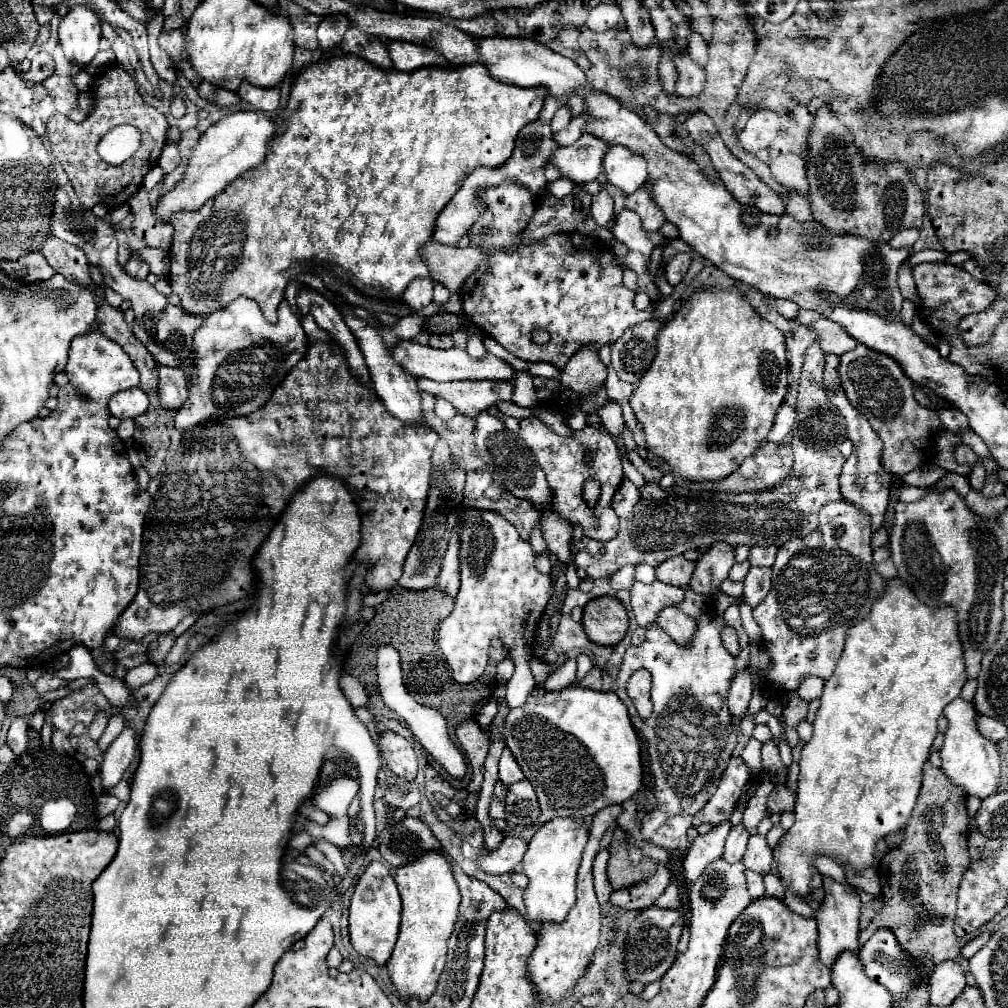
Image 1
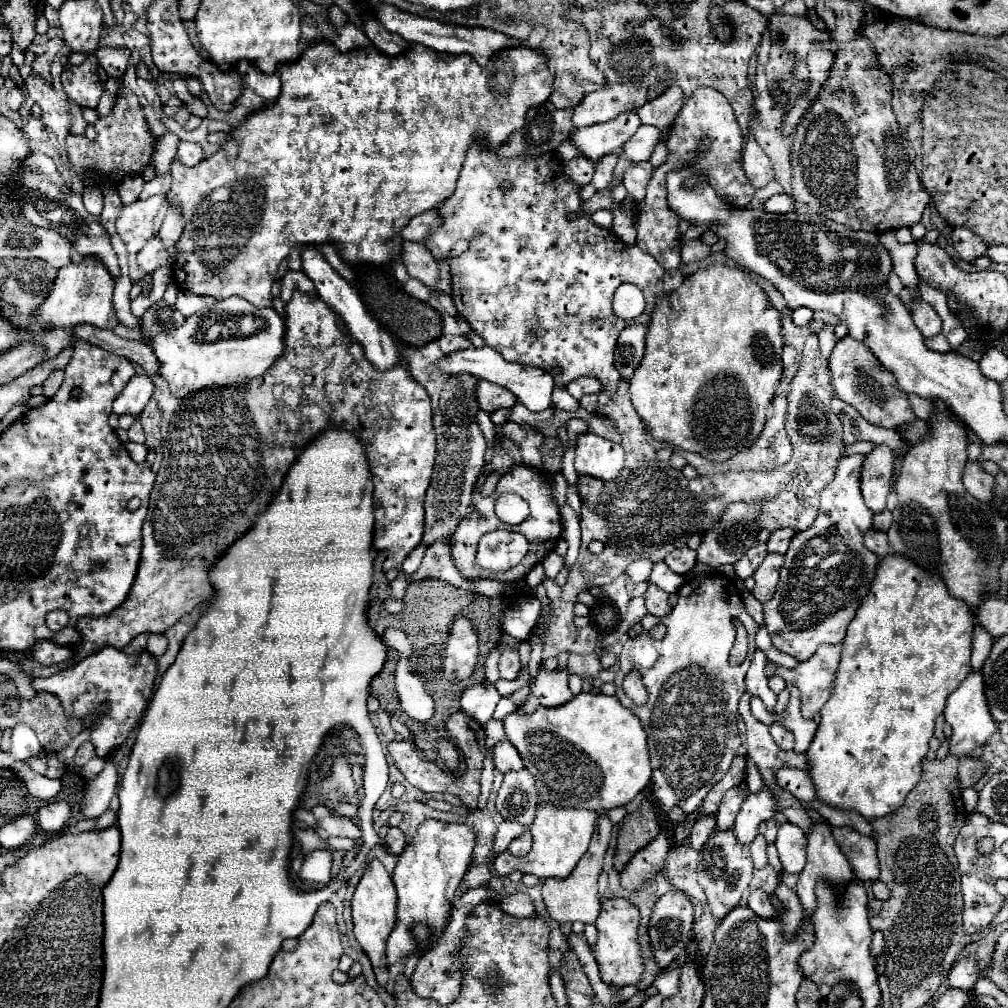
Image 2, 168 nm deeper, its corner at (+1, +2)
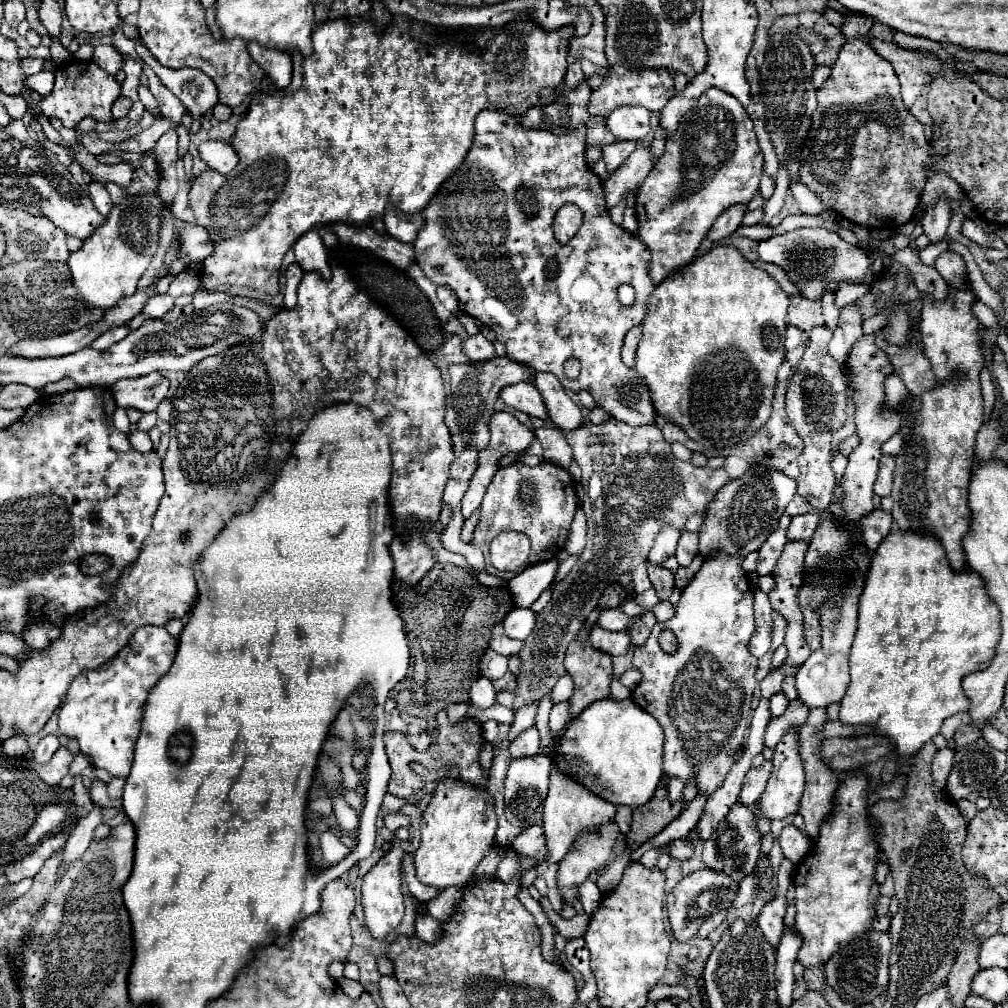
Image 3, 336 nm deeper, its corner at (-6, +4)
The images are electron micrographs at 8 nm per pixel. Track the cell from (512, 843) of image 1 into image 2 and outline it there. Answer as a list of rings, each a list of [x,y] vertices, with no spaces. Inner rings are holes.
[[[526,830],[522,836],[518,836],[516,840],[512,840],[512,844],[508,846],[508,852],[512,856],[526,856],[530,852],[530,848],[532,848],[532,836]]]

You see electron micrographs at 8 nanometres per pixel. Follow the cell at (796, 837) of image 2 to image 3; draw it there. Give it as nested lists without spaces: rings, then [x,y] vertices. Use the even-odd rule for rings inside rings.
[[[789,824],[783,828],[781,836],[779,836],[779,844],[781,850],[785,854],[787,860],[791,860],[793,864],[799,864],[807,854],[809,854],[809,838],[803,834],[801,828]]]

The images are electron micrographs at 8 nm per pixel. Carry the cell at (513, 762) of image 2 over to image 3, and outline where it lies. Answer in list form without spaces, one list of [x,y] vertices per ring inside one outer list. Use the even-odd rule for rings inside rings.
[[[529,728],[521,732],[515,740],[509,742],[509,754],[511,758],[523,758],[523,756],[533,756],[539,752],[539,732],[535,728]]]

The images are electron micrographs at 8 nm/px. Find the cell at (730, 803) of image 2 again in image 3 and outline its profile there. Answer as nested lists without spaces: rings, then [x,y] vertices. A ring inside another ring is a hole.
[[[765,760],[765,764],[761,768],[751,768],[743,780],[739,804],[753,806],[757,802],[757,798],[761,796],[761,790],[765,790],[765,782],[767,782],[769,774],[771,774],[771,762],[769,760]]]

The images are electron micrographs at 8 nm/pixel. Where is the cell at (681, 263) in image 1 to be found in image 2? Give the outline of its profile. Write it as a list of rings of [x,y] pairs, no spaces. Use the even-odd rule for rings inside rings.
[[[690,240],[682,246],[682,264],[692,264],[704,260],[710,254],[710,246],[702,240]]]

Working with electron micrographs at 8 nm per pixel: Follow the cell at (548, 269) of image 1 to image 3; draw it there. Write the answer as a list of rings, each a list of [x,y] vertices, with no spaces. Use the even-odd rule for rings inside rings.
[[[483,110],[475,118],[475,140],[465,162],[423,210],[425,226],[419,230],[413,248],[425,276],[435,284],[449,286],[459,298],[461,312],[491,328],[497,340],[505,344],[509,358],[533,370],[555,374],[565,390],[587,390],[617,420],[645,424],[655,420],[649,390],[647,384],[641,384],[637,372],[621,362],[621,346],[627,330],[647,318],[647,298],[657,286],[649,276],[651,250],[637,234],[611,222],[601,194],[601,180],[585,162],[585,130],[585,124],[581,124],[569,134],[555,136],[523,128],[513,116]],[[569,202],[581,208],[583,226],[567,244],[559,244],[553,236],[553,218]],[[549,262],[559,266],[557,278],[547,278]],[[621,284],[635,288],[635,306],[619,304],[617,288]],[[569,358],[581,362],[577,380],[569,380],[563,374],[563,364]]]

